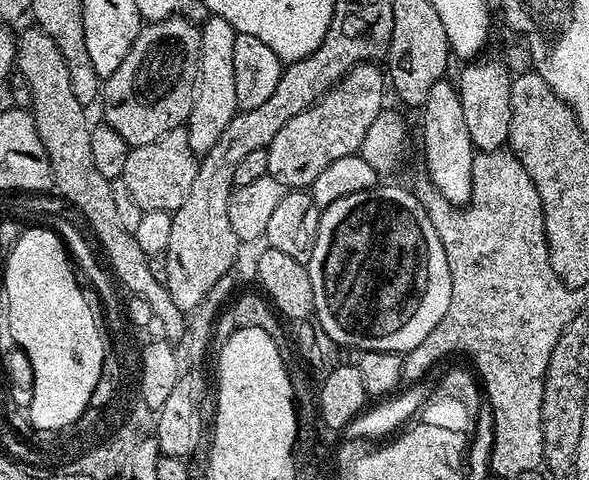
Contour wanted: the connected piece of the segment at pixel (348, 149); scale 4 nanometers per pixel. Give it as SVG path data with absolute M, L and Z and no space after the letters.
M379 63L359 64L350 69L317 104L290 118L274 142L268 144L268 175L279 180L288 190L311 189L314 178L337 158L357 155L364 147L370 122L385 111L386 72Z

